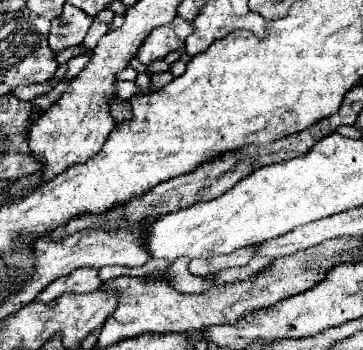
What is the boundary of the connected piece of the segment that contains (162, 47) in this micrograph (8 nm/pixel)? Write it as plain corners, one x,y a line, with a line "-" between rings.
174,19
168,25
156,27
152,35
144,41
144,47
138,51
138,61
144,65
150,65
156,59
164,59
170,51
182,49
186,37
192,33
192,23

